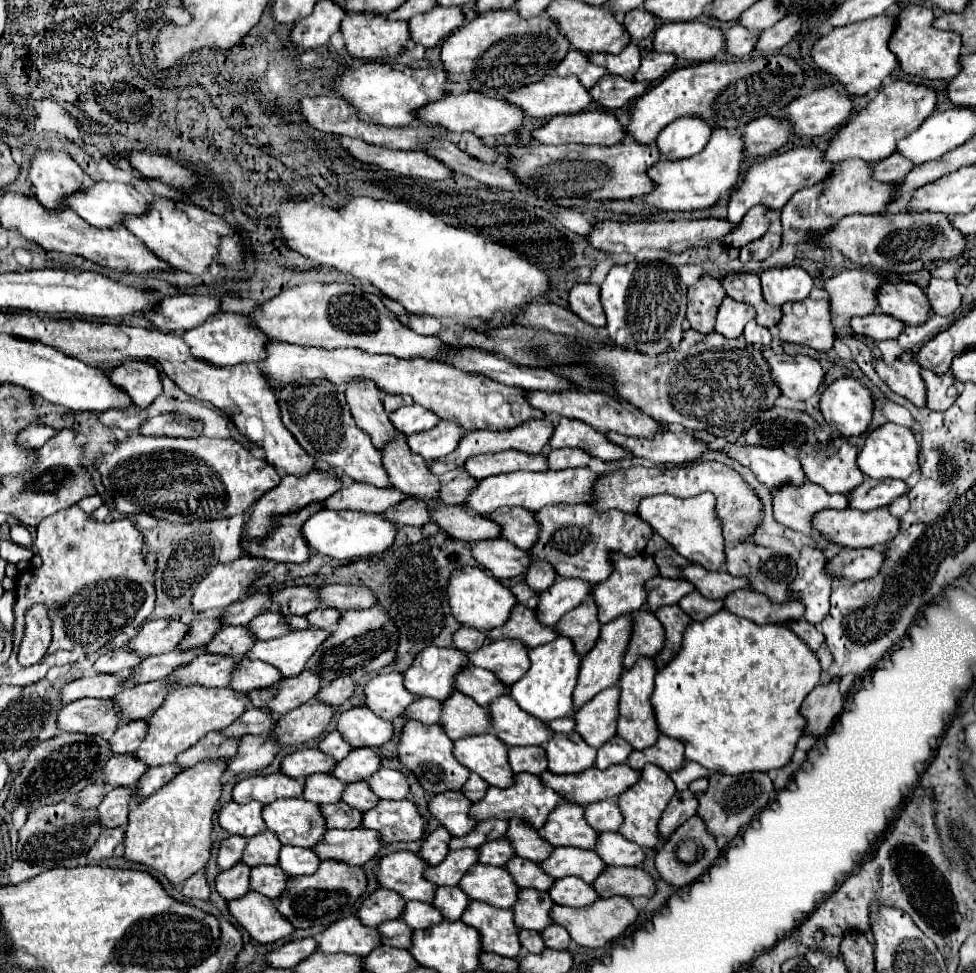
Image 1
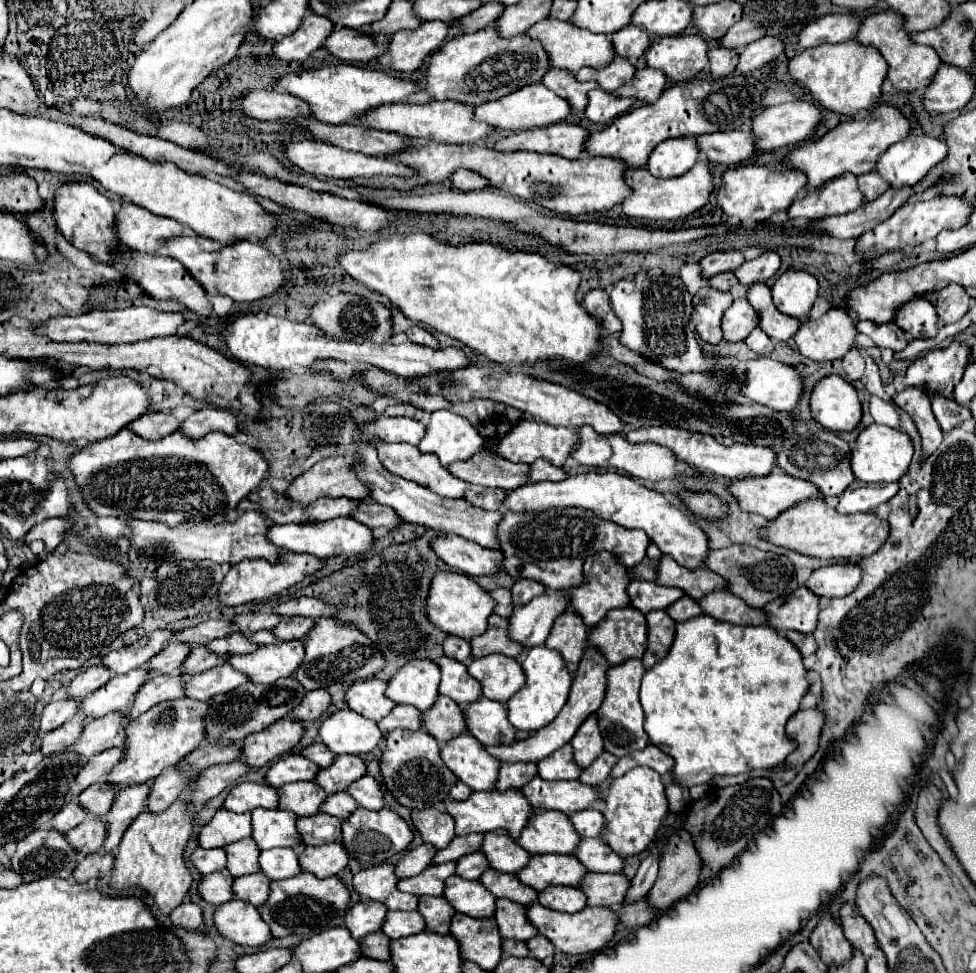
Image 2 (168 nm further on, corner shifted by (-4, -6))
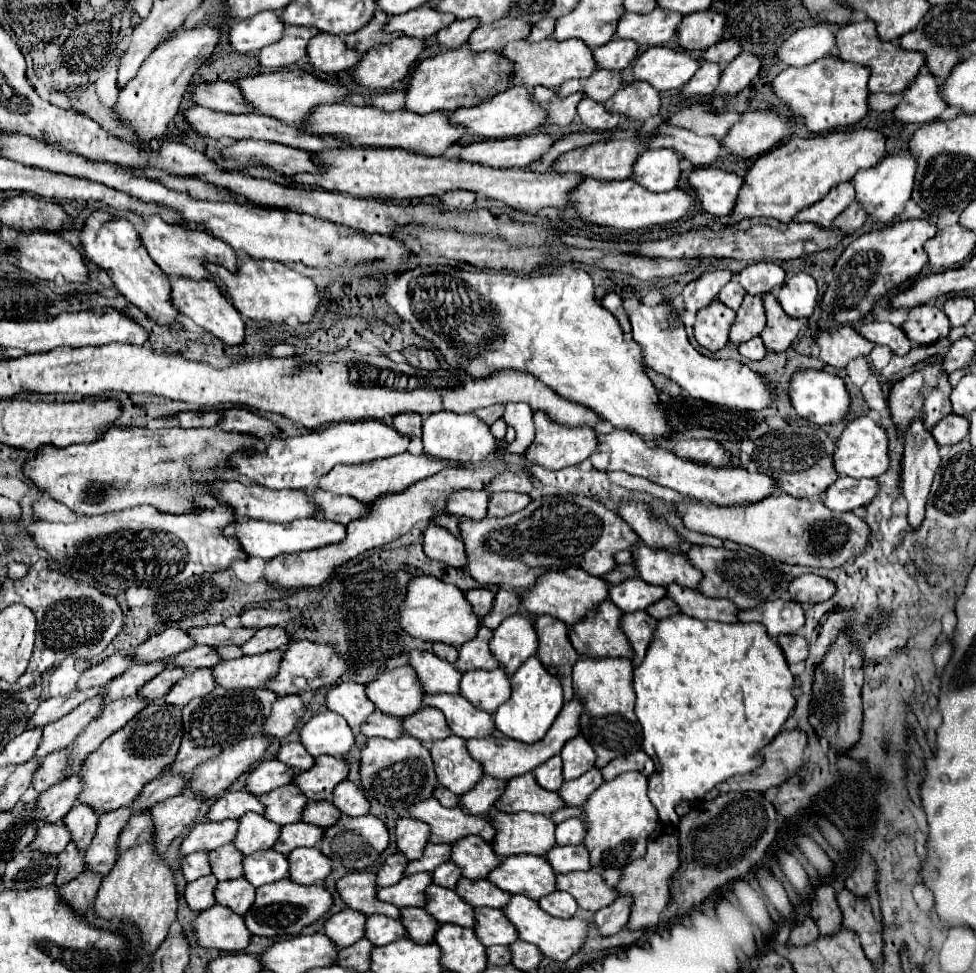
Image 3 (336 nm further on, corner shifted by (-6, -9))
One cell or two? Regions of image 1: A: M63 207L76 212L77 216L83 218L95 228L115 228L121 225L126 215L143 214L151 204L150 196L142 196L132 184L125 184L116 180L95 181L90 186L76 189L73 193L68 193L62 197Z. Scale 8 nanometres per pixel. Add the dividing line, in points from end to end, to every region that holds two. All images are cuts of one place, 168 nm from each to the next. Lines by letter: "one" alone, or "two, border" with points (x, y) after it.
A: one

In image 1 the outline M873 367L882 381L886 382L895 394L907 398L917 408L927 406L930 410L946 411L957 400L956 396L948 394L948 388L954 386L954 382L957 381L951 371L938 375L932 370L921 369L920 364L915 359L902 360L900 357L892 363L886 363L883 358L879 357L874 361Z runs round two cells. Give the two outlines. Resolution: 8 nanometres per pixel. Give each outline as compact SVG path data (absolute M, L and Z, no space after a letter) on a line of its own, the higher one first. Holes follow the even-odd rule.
M879 357L873 367L895 394L907 398L917 408L927 406L926 384L920 375L920 364L915 359L902 360L899 357L892 363L886 363Z
M921 369L920 375L926 384L927 407L930 410L946 411L954 404L957 398L948 394L948 388L954 386L957 380L951 371L938 375L932 370Z

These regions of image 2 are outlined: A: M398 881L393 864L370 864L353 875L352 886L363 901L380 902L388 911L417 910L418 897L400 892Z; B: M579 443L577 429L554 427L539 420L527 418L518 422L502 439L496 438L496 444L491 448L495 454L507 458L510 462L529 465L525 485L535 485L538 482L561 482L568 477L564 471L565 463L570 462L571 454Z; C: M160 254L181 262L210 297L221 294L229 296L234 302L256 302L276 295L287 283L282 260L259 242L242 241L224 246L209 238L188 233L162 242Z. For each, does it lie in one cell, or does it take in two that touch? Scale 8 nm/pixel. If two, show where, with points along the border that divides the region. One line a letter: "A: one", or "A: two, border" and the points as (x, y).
A: one
B: two, border (528, 464), (535, 459), (542, 458), (556, 466), (562, 467)
C: one

